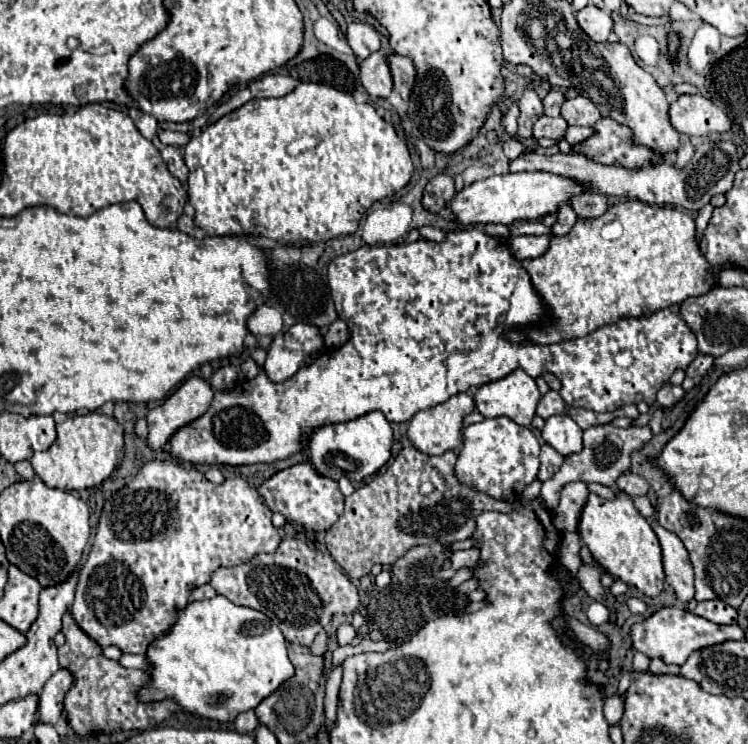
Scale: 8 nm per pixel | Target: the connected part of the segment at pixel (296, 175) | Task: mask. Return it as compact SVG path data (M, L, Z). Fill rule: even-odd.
M301 82L293 92L281 96L281 98L255 98L243 104L241 108L229 112L215 124L207 126L199 136L193 136L191 142L185 146L185 164L189 168L189 182L191 182L191 196L189 204L195 208L195 224L201 226L209 236L265 236L277 242L327 242L331 238L337 238L341 234L353 234L357 230L357 224L361 216L371 208L373 202L393 196L399 192L413 174L413 162L409 156L409 150L403 140L395 134L393 126L385 122L371 104L357 104L349 94L317 82Z

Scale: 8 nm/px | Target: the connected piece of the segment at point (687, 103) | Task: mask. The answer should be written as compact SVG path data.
M681 94L673 100L669 104L669 120L679 134L689 138L709 132L727 132L731 128L727 112L701 94Z

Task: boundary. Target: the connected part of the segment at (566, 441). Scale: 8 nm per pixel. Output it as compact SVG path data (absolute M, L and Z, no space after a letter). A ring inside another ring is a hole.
M559 414L559 416L547 418L541 436L561 456L577 454L583 448L583 440L581 440L583 430L567 414Z

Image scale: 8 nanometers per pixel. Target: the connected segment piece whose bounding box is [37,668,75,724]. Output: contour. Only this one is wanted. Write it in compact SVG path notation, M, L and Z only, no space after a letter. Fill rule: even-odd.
M59 668L43 686L39 694L39 716L37 720L45 720L49 724L55 724L61 718L63 710L63 698L73 686L75 676L69 668Z

